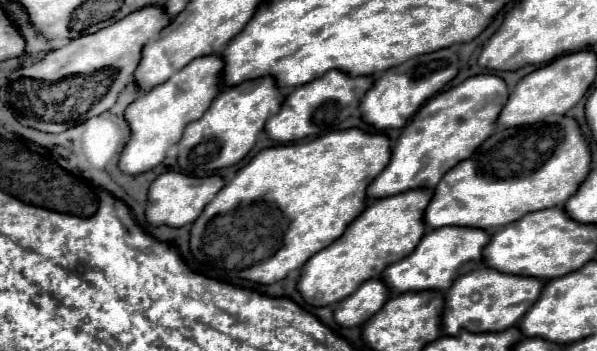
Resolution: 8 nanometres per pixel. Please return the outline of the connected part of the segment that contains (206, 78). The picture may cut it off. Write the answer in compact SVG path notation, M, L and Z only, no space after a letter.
M220 56L196 58L188 66L184 66L180 72L176 72L168 82L142 94L136 102L132 102L126 108L124 118L128 120L128 126L130 126L130 140L124 146L118 160L118 168L124 174L130 174L130 176L144 174L156 168L164 160L166 150L180 140L184 128L190 122L198 120L210 108L214 96L220 92L218 82L220 82L222 68L224 68L224 62Z

